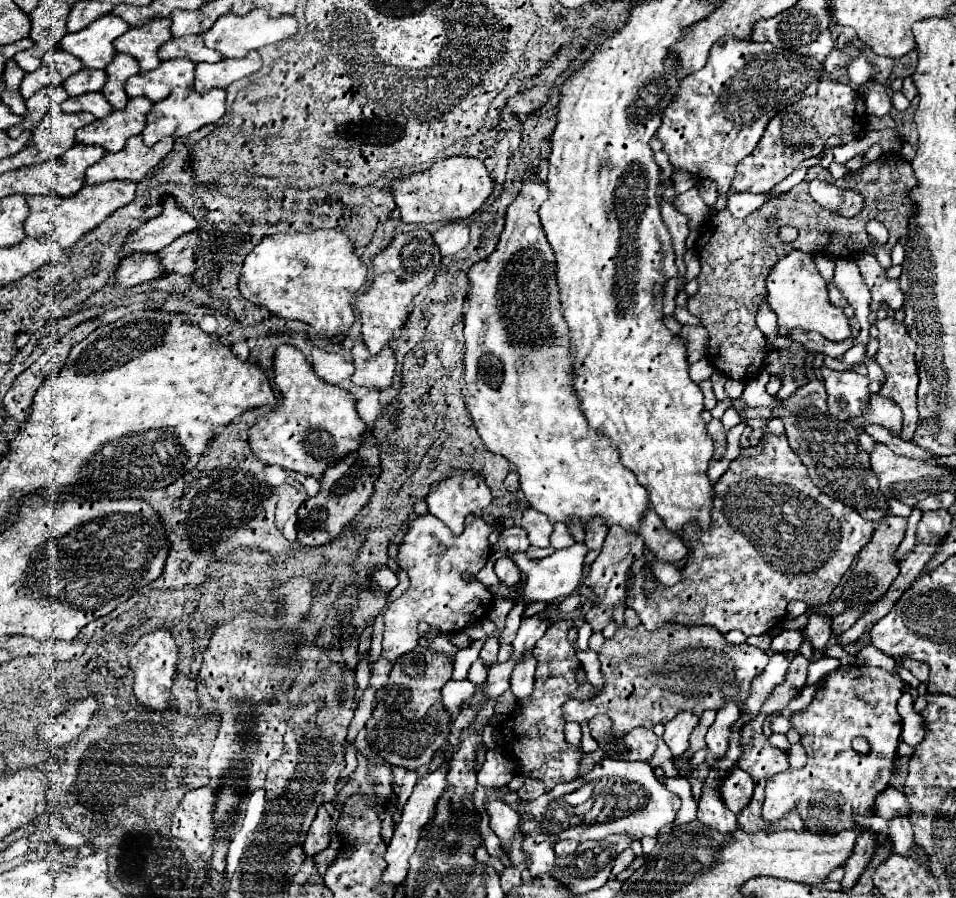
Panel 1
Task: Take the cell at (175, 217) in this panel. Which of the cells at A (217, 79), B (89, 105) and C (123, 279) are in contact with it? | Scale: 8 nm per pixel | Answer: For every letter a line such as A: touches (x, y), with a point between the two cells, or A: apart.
A: apart
B: apart
C: touches (140, 252)

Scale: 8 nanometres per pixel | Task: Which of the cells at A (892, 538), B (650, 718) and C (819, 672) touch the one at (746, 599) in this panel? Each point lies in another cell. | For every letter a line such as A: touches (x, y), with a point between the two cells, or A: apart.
A: touches (865, 545)
B: touches (683, 626)
C: apart

